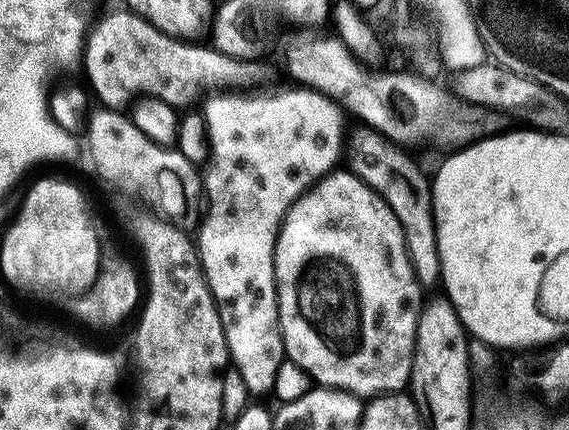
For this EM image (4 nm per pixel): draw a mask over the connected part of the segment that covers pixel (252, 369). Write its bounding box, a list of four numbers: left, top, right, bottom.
[198,88,346,396]

